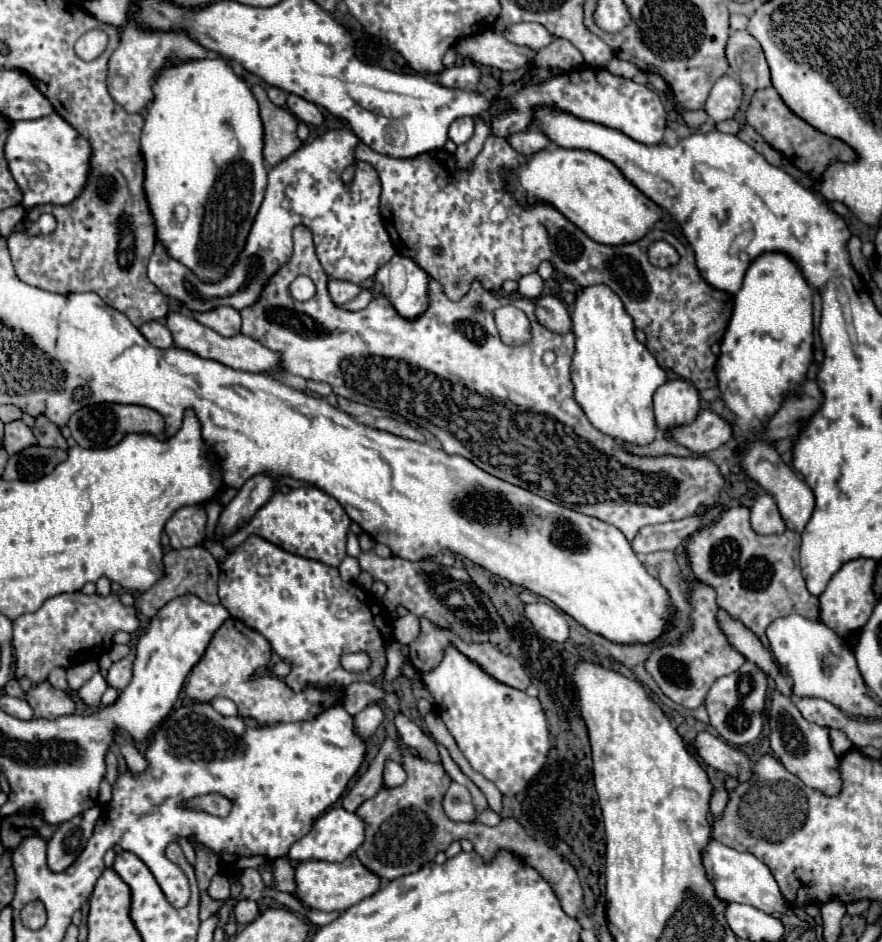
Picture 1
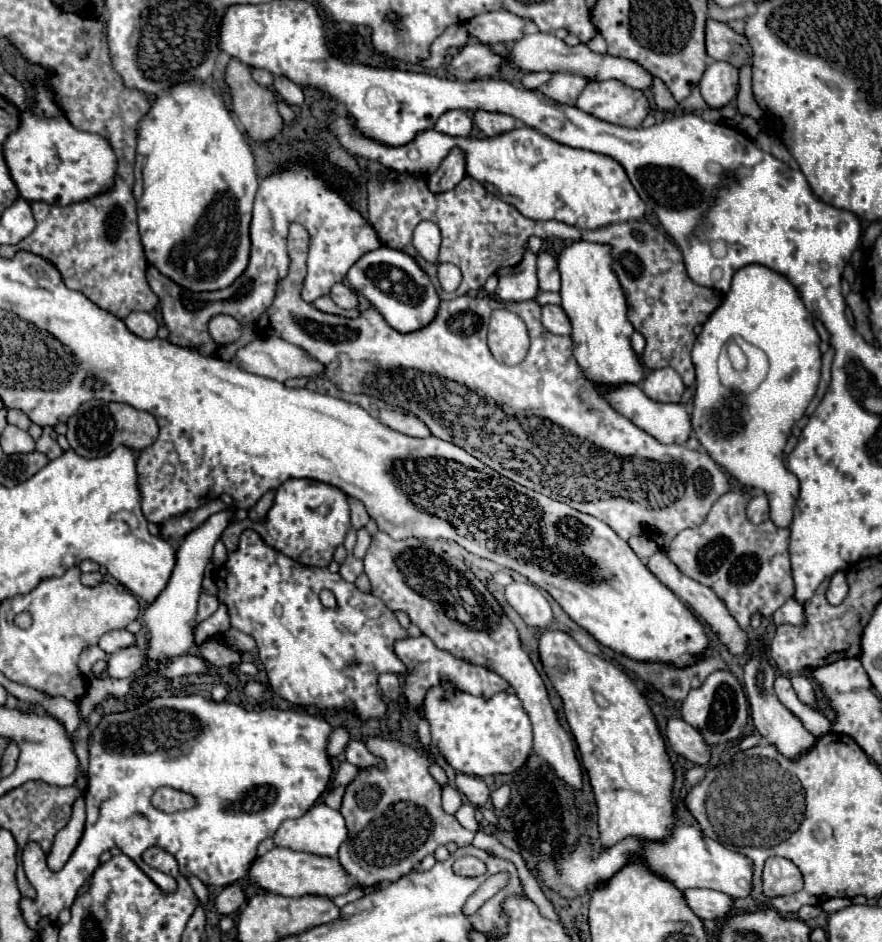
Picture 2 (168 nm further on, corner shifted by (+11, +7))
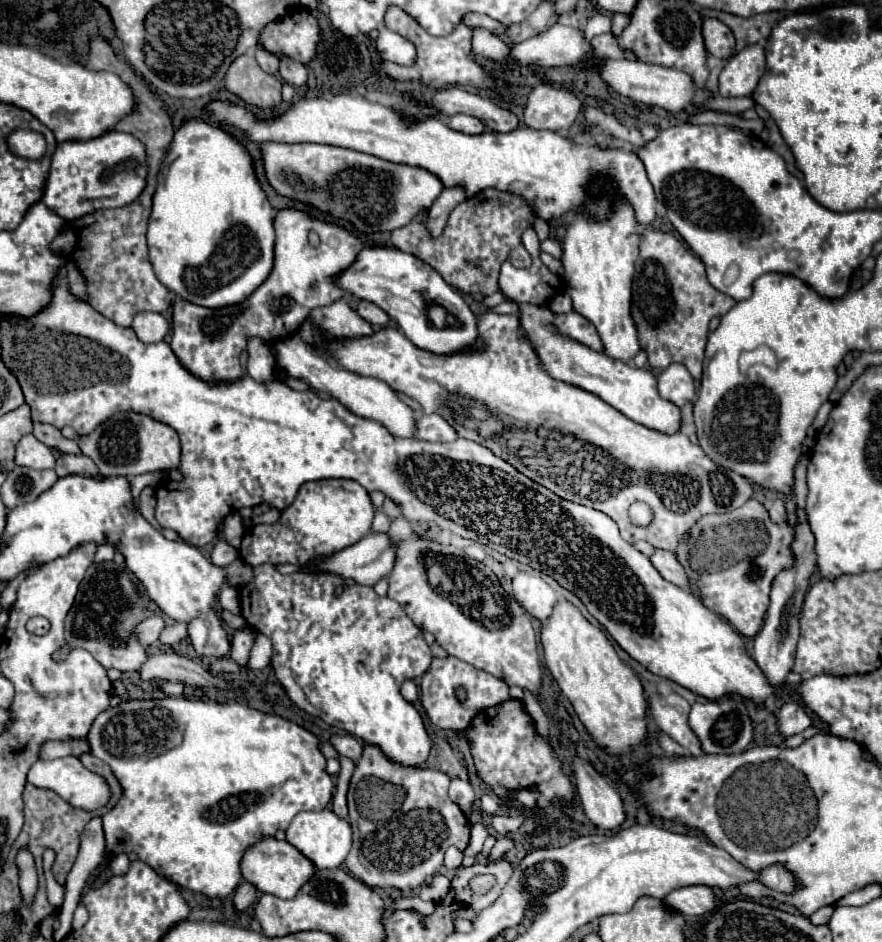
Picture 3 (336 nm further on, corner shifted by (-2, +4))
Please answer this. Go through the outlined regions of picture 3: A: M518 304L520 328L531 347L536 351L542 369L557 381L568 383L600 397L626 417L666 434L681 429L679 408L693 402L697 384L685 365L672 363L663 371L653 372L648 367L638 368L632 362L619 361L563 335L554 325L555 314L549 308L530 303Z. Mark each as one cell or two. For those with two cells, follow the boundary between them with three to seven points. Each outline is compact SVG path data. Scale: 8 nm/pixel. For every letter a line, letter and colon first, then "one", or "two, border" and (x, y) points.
A: two, border (656, 373), (657, 392), (663, 398), (670, 400), (679, 407)

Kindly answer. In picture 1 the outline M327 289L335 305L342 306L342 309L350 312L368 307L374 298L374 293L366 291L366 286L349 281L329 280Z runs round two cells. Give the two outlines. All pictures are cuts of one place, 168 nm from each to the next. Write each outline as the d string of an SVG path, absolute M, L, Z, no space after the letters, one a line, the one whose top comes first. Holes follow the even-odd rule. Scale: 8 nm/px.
M329 280L327 289L335 305L341 306L353 301L361 293L362 287L361 284L349 283L349 281Z
M363 286L361 288L361 293L358 294L353 301L349 301L349 303L344 303L344 305L341 306L342 309L345 309L345 311L361 311L361 309L368 307L373 298L374 293L370 294L370 291L366 291L366 286Z

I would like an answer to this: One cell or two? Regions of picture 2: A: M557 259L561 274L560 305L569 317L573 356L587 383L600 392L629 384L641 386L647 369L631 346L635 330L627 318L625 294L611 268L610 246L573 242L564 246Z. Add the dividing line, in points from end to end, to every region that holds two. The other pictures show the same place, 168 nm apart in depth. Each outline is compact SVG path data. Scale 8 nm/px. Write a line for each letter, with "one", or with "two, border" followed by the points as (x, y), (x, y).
A: one

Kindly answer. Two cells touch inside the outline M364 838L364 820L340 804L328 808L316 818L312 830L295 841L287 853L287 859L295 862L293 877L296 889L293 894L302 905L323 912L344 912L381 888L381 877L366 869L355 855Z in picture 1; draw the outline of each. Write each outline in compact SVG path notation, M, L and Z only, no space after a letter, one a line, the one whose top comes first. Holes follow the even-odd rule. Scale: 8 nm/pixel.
M340 804L328 808L323 815L316 818L312 830L295 841L287 853L287 859L292 862L319 860L339 862L355 854L365 838L364 820L358 814L346 811Z
M355 854L350 855L344 861L330 862L309 860L295 862L293 865L295 897L302 901L306 908L318 909L323 912L344 912L352 905L356 905L374 895L383 885L381 877L366 869Z

